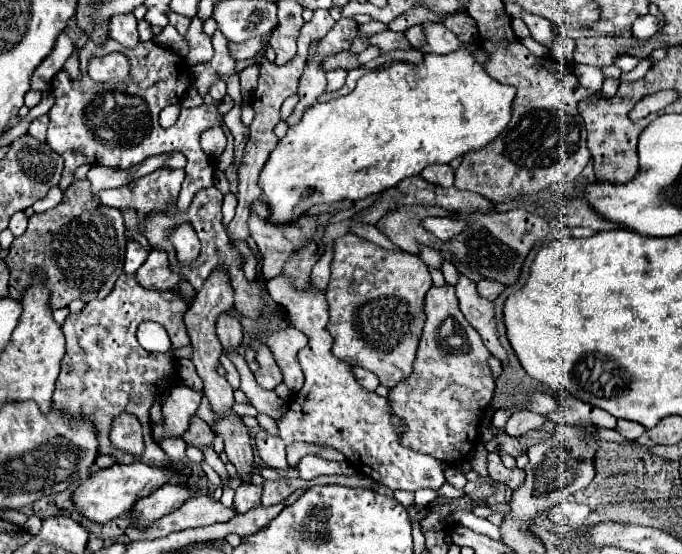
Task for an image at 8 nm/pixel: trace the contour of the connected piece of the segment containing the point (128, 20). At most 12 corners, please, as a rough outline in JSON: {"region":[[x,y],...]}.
{"region":[[116,15],[110,37],[128,49],[140,43],[134,15]]}

